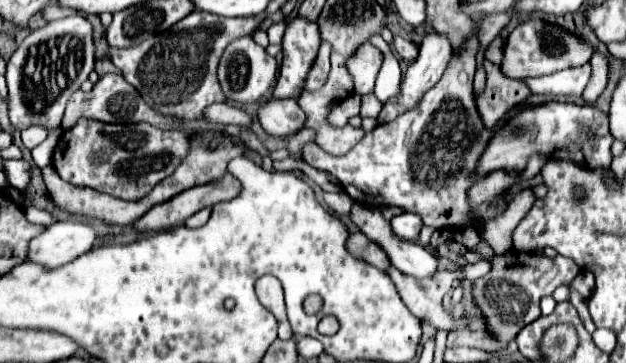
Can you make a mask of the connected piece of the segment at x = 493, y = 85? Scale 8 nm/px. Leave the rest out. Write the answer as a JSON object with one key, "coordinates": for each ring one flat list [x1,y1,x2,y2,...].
{"coordinates":[[484,62,486,88,482,94,476,94,476,106,486,128,492,128,512,106,524,102,530,96,530,88,520,82,504,76,500,68,492,62]]}

